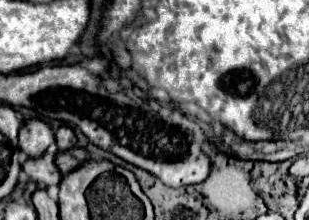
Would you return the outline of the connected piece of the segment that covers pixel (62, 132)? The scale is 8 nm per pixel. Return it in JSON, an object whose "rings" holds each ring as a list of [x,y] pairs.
{"rings":[[[60,127],[58,131],[56,131],[56,145],[58,145],[58,151],[68,151],[68,149],[72,149],[74,145],[76,145],[76,135],[74,135],[74,131],[70,129],[70,127]]]}

